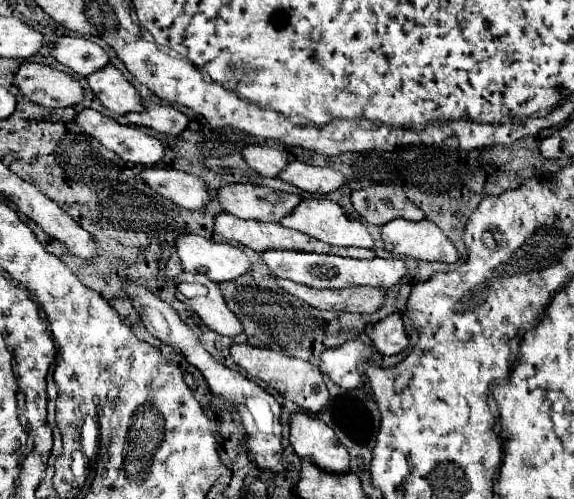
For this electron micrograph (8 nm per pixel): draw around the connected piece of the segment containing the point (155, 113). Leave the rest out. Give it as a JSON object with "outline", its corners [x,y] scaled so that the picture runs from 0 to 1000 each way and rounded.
{"outline":[[[254,206],[251,226],[223,226],[220,238],[230,251],[258,255],[275,267],[296,267],[296,271],[317,267],[328,251],[328,234],[310,218],[296,210],[268,210],[268,206]]]}

